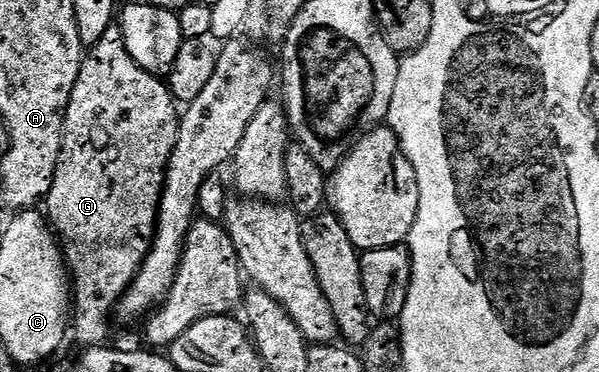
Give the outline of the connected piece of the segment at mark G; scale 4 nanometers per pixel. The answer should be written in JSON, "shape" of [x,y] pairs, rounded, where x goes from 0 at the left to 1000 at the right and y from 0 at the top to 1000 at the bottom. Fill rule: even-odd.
{"shape":[[[195,65],[182,70],[179,86],[172,86],[172,108],[165,108],[165,118],[147,126],[145,142],[140,148],[140,164],[135,169],[135,191],[125,215],[125,237],[119,247],[115,285],[109,296],[107,309],[109,347],[102,384],[102,417],[95,425],[95,457],[88,465],[88,492],[78,530],[73,535],[72,554],[78,567],[80,605],[100,653],[107,680],[107,699],[112,707],[114,734],[119,739],[119,801],[125,815],[125,841],[119,855],[119,876],[124,890],[129,884],[129,919],[135,927],[135,935],[147,935],[184,917],[180,911],[182,852],[192,844],[202,798],[214,780],[222,750],[227,747],[232,720],[252,667],[255,629],[262,621],[262,562],[269,546],[269,519],[275,492],[275,454],[282,446],[285,409],[292,398],[292,376],[302,341],[302,323],[299,315],[299,277],[289,261],[280,228],[264,202],[250,199],[249,191],[240,188],[222,159],[219,140],[212,140],[212,118],[205,108],[205,86],[200,67]]]}

